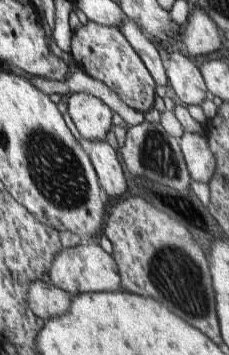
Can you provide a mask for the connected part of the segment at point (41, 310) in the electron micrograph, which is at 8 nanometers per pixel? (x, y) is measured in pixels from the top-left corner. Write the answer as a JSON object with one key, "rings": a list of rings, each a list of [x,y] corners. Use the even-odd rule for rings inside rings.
{"rings":[[[34,280],[30,284],[26,300],[37,317],[44,321],[56,316],[64,316],[70,312],[71,295],[58,286],[47,284],[42,280]]]}

